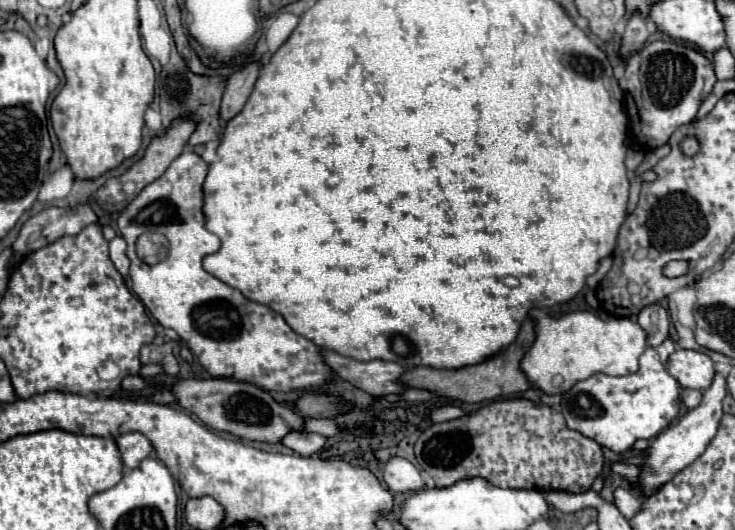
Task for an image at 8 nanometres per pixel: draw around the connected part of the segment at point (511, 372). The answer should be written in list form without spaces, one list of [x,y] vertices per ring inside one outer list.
[[[525,319],[521,323],[521,331],[515,339],[513,345],[509,345],[503,353],[483,361],[481,365],[471,365],[471,367],[461,367],[455,371],[447,371],[447,369],[431,369],[431,367],[413,367],[407,369],[401,377],[399,383],[403,381],[405,387],[415,387],[415,389],[425,389],[431,391],[439,397],[447,397],[447,399],[459,399],[463,403],[479,403],[485,399],[495,399],[501,395],[511,395],[511,393],[519,393],[529,389],[529,381],[525,379],[525,375],[519,369],[521,357],[525,355],[525,351],[531,347],[531,343],[535,341],[535,323],[533,319]]]

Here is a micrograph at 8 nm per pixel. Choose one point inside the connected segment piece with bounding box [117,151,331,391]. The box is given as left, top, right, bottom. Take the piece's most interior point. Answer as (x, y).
(234, 338)

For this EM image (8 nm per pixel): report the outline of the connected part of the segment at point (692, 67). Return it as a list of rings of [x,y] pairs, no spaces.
[[[653,41],[639,53],[639,93],[637,113],[631,113],[631,135],[643,151],[667,143],[673,129],[695,119],[699,105],[715,85],[713,65],[695,49],[675,41]]]

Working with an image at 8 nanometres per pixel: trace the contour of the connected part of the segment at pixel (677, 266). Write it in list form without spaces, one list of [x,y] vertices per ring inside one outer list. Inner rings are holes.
[[[671,261],[669,265],[665,265],[663,273],[665,273],[665,277],[669,277],[669,279],[683,277],[685,273],[689,273],[689,263],[687,263],[687,261]]]

